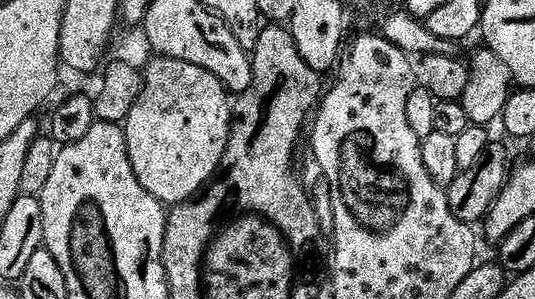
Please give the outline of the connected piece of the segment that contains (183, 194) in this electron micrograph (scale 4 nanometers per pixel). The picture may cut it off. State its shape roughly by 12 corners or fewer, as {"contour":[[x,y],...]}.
{"contour":[[162,58],[124,129],[136,180],[189,202],[218,173],[232,98]]}

